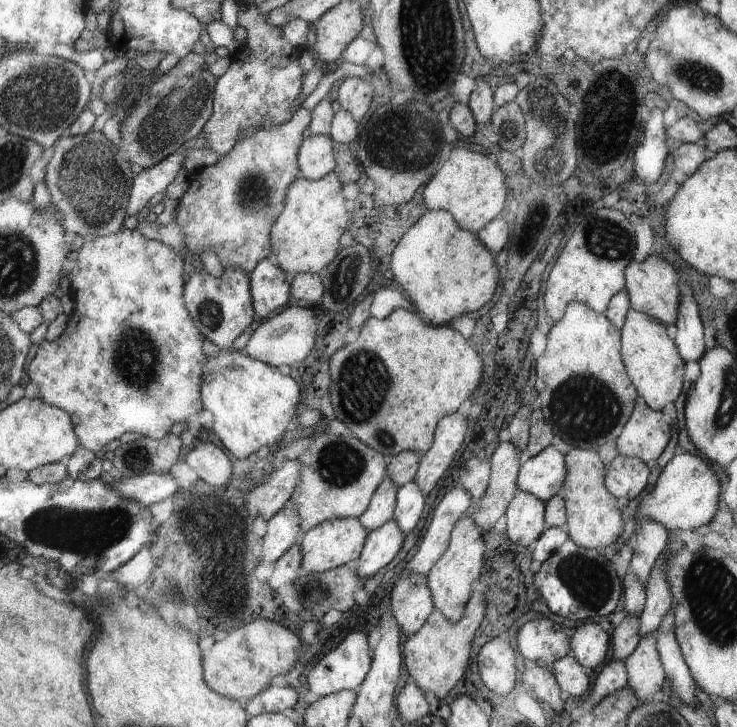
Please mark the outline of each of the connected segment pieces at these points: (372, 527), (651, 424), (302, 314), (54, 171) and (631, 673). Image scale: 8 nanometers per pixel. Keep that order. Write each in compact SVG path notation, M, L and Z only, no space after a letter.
M387 476L383 480L383 484L379 486L379 490L375 492L375 498L373 498L369 510L359 518L359 522L363 522L363 526L369 532L375 532L375 530L383 528L391 520L395 520L397 500L399 500L399 486L393 478Z
M637 398L635 410L615 444L619 456L641 458L643 462L653 464L667 446L669 436L671 430L663 422L663 414L653 412L643 398Z
M289 306L285 312L275 314L267 322L259 324L257 330L253 330L253 338L249 340L249 344L243 352L247 356L261 360L261 362L275 366L275 368L281 368L283 364L291 368L293 364L303 362L315 346L315 338L317 338L315 322L317 322L319 312L321 312L319 308L293 308L293 306Z
M91 132L85 136L69 136L61 138L55 144L55 154L45 166L45 180L51 194L53 194L53 206L63 214L63 224L71 236L81 236L83 240L89 236L95 238L105 238L113 236L125 230L125 218L129 216L129 206L131 206L131 194L133 194L133 170L131 170L131 160L123 148L115 148L105 134Z
M655 634L641 638L637 648L623 662L627 670L627 690L637 696L639 704L649 704L665 684L665 672L655 646Z

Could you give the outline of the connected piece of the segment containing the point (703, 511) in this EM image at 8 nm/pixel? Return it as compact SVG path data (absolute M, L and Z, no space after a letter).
M677 446L673 458L663 466L659 478L655 480L653 490L647 496L643 496L643 502L637 506L633 514L635 530L639 530L643 524L649 522L661 524L669 532L675 532L677 528L695 530L707 524L715 514L717 494L719 494L719 484L713 470L707 466L707 460L703 460L701 456L687 454Z

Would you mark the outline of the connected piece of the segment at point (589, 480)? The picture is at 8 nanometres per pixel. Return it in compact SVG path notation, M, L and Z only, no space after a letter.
M571 448L565 452L565 486L561 490L563 502L565 502L565 514L567 514L567 534L569 540L579 544L587 550L603 550L611 542L615 542L617 534L621 532L623 520L615 506L615 498L609 490L605 490L605 478L603 478L603 460L599 460L597 452L587 452L579 448Z

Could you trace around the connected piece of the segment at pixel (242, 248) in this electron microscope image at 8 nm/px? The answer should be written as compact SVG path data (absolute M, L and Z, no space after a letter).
M303 106L295 112L295 118L283 126L275 128L263 128L257 134L241 140L231 154L221 158L215 166L197 170L189 182L189 190L185 196L179 200L177 206L177 218L181 226L185 228L187 234L187 248L191 256L201 256L205 244L213 244L217 250L217 256L221 264L227 266L241 266L249 274L255 272L255 268L271 258L273 254L273 244L271 244L271 232L279 216L283 214L283 208L287 204L287 190L291 184L301 176L301 166L299 166L299 150L305 142L303 132L309 130L313 122L313 110L305 110Z

